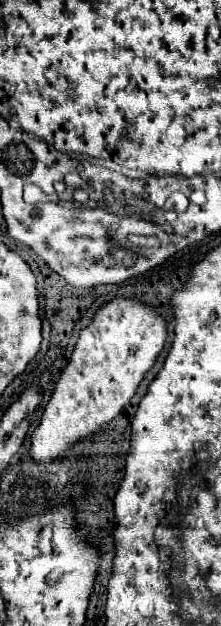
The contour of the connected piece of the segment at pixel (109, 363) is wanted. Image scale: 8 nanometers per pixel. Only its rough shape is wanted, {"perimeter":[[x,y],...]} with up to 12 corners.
{"perimeter":[[113,298],[81,332],[31,436],[49,466],[117,418],[165,340]]}

